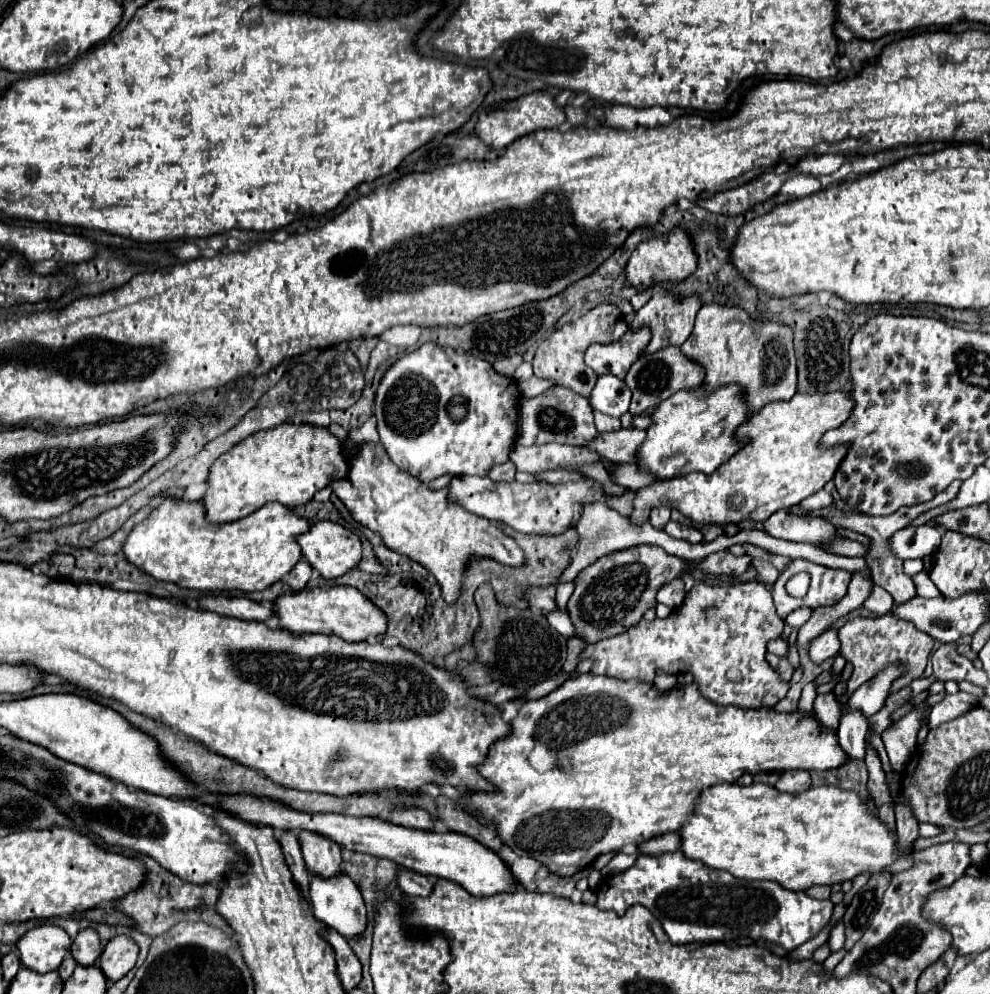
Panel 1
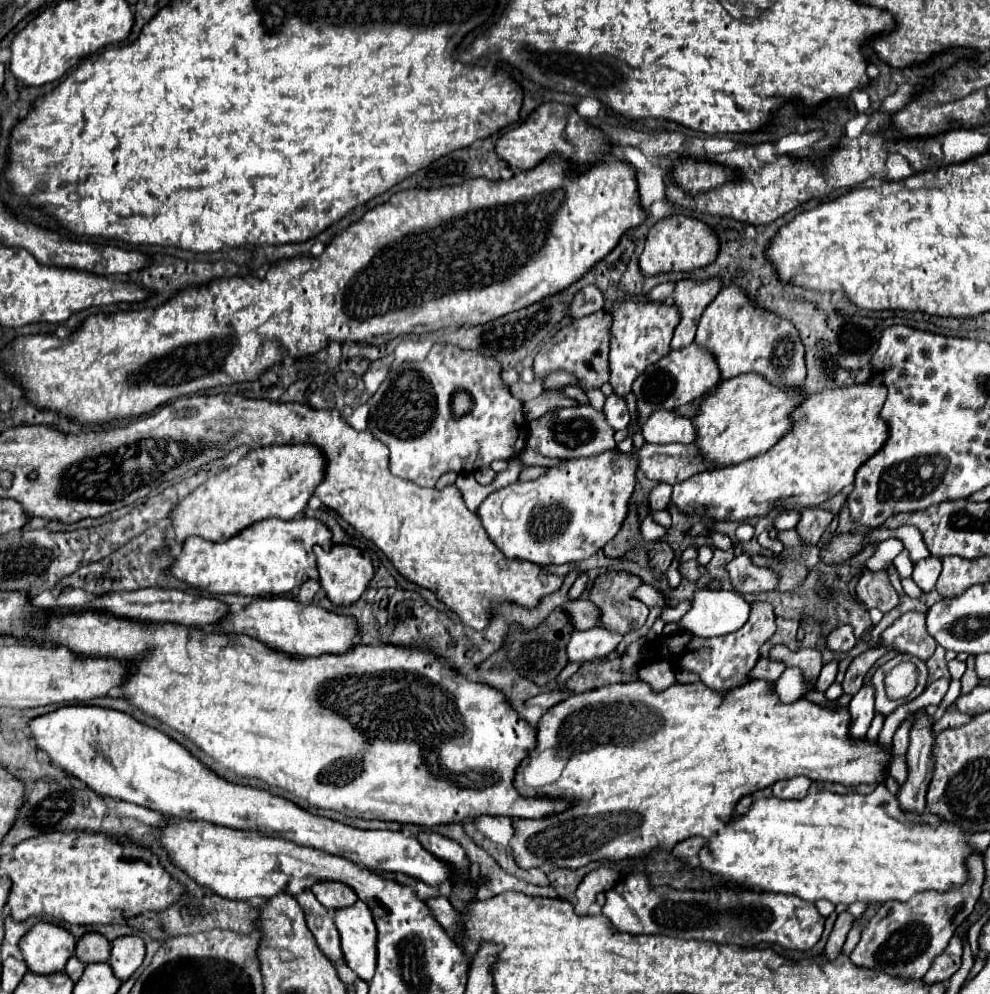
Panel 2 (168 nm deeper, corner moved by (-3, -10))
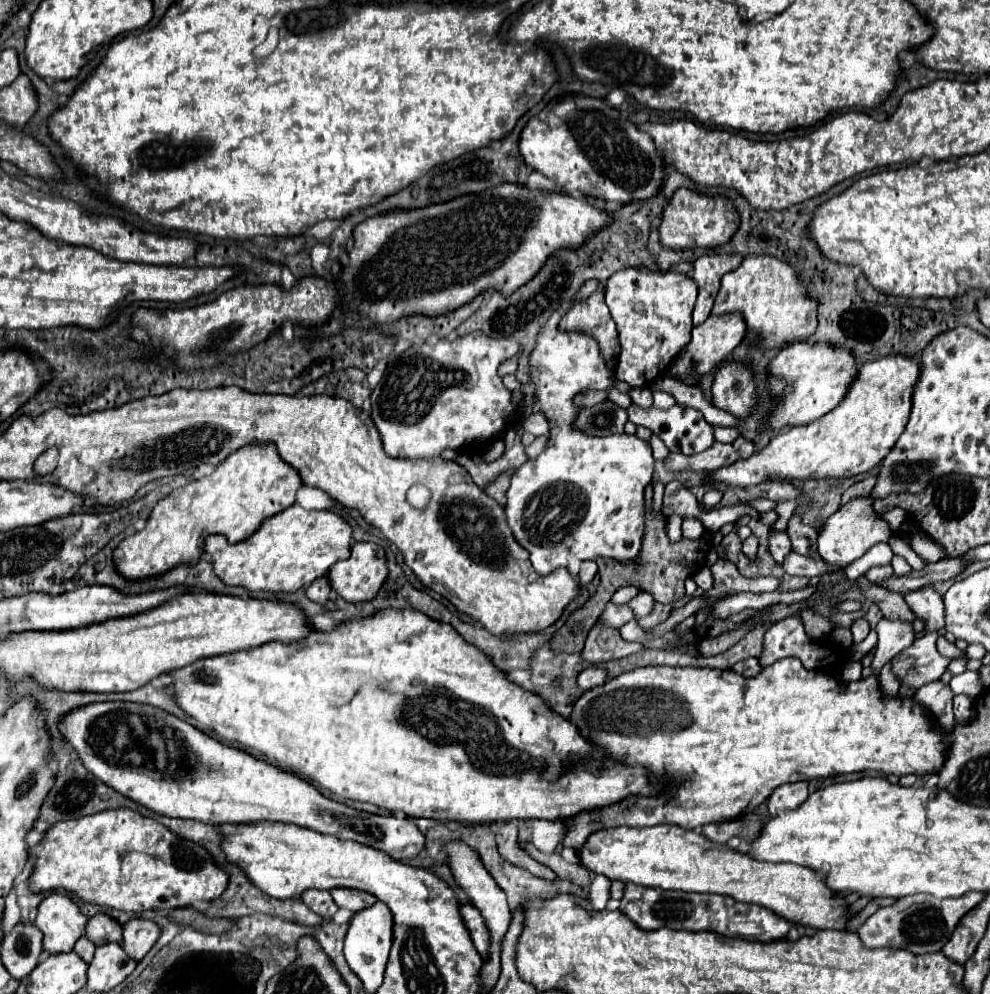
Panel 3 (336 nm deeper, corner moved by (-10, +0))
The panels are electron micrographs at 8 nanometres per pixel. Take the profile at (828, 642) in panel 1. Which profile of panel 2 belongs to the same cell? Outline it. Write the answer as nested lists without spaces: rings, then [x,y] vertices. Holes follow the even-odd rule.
[[[841,626],[841,628],[833,630],[827,636],[827,646],[833,652],[849,652],[855,644],[857,644],[857,638],[853,636],[853,628],[851,626]]]

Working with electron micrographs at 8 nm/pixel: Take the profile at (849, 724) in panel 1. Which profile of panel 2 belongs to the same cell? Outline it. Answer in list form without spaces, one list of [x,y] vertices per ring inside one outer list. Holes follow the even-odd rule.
[[[871,682],[863,684],[863,688],[853,696],[851,704],[849,704],[849,712],[851,712],[851,736],[853,738],[865,738],[865,732],[869,730],[869,724],[875,716],[875,690],[871,686]]]

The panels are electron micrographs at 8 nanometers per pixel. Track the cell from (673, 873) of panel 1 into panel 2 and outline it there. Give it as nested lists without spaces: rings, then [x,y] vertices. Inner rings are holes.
[[[627,874],[621,878],[609,892],[607,902],[603,906],[603,914],[613,922],[613,926],[627,934],[667,934],[673,938],[693,938],[693,940],[711,940],[717,944],[737,944],[737,946],[755,946],[759,942],[773,942],[791,950],[811,950],[821,934],[825,918],[817,912],[815,904],[803,902],[801,898],[789,894],[763,892],[757,894],[753,890],[673,890],[669,886],[651,888],[649,878],[643,874]]]

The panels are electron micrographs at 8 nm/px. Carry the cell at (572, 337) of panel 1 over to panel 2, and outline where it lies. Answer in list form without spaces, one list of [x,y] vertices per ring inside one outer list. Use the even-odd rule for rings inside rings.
[[[607,310],[593,312],[585,318],[571,322],[569,326],[555,332],[555,336],[543,344],[543,348],[535,356],[535,374],[537,380],[533,384],[511,384],[511,392],[521,402],[533,400],[541,396],[541,378],[547,372],[565,370],[575,374],[581,380],[583,388],[601,388],[609,380],[609,328],[611,328],[611,314]]]

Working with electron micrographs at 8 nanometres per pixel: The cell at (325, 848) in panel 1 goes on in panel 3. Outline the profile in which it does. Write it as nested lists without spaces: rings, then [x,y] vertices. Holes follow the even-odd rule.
[[[334,888],[330,890],[330,894],[340,908],[346,908],[350,912],[358,912],[376,902],[376,896],[366,894],[364,890],[354,890],[354,888]]]

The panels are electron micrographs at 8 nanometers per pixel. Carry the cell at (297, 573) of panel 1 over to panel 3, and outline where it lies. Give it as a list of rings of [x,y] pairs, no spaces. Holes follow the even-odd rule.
[[[326,576],[316,578],[316,580],[306,588],[306,596],[308,596],[312,602],[318,602],[318,604],[328,602],[328,594],[330,594],[330,584],[328,584],[328,578],[326,578]]]

